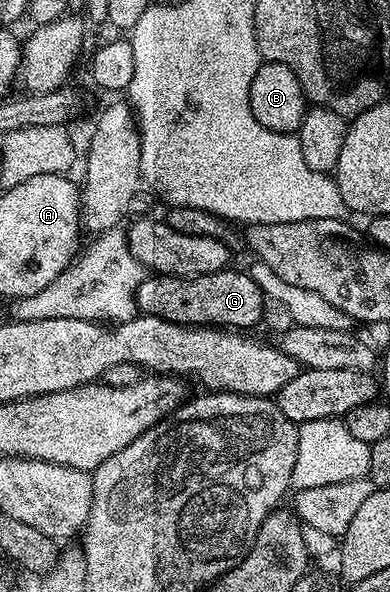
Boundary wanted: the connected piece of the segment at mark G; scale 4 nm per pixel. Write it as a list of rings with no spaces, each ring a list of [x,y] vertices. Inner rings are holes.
[[[231,270],[194,277],[159,275],[144,278],[135,295],[138,310],[145,315],[167,319],[170,323],[210,325],[216,329],[251,329],[247,327],[253,326],[263,315],[263,290],[246,270]]]

